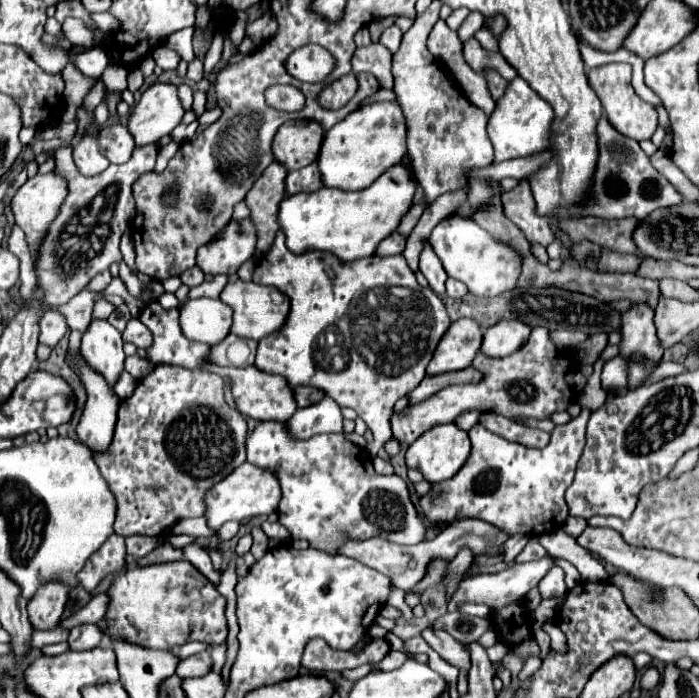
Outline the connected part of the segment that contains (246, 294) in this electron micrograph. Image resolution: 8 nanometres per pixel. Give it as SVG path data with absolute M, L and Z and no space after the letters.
M240 279L234 283L228 283L224 287L224 291L220 293L220 299L234 309L234 325L230 331L238 337L246 337L246 339L254 339L254 341L278 331L284 325L284 321L288 317L288 309L290 309L288 297L284 293L280 293L278 289L266 287L266 285L256 285L252 281L246 283Z

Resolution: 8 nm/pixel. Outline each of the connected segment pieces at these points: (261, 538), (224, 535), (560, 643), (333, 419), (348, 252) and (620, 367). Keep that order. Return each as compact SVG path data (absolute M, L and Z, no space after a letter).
M254 527L252 531L252 537L254 537L254 545L252 545L252 555L254 559L262 559L262 555L268 551L268 537L264 535L264 531L260 527Z
M228 521L228 523L224 523L224 525L218 529L218 537L220 537L222 541L228 541L228 539L236 537L238 529L240 529L240 525L238 525L236 521Z
M548 625L544 631L552 637L552 649L556 653L564 653L566 651L566 637L562 635L562 631L558 627L554 627L554 625Z
M326 395L312 407L298 409L288 419L288 433L296 439L310 439L318 433L344 433L342 409Z
M402 163L390 167L366 191L338 191L322 187L310 195L290 195L280 203L278 221L286 233L286 245L292 253L330 251L342 261L356 261L374 255L378 243L390 235L412 205L416 179Z
M616 355L614 359L608 359L602 367L602 387L606 391L610 389L626 389L626 359Z

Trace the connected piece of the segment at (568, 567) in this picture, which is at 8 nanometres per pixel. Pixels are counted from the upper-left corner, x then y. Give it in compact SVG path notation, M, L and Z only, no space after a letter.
M554 558L554 562L564 570L565 583L569 590L580 583L581 576L578 570L570 562L561 558Z

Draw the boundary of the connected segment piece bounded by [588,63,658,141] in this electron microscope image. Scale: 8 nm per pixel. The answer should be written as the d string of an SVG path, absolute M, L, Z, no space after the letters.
M610 63L610 65L596 67L588 73L588 81L590 81L590 87L596 91L598 99L602 101L604 113L614 129L618 129L622 135L636 141L650 139L654 135L658 127L658 111L636 95L632 87L632 67L628 63Z

